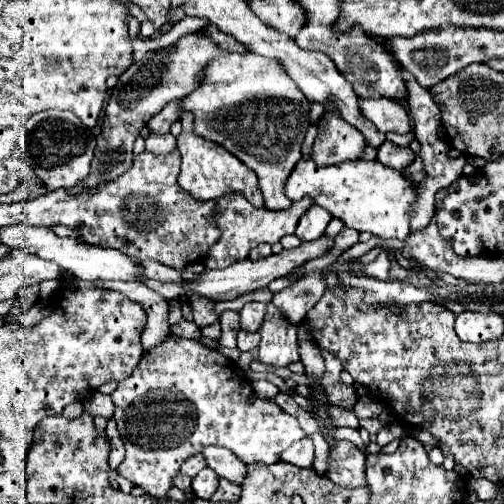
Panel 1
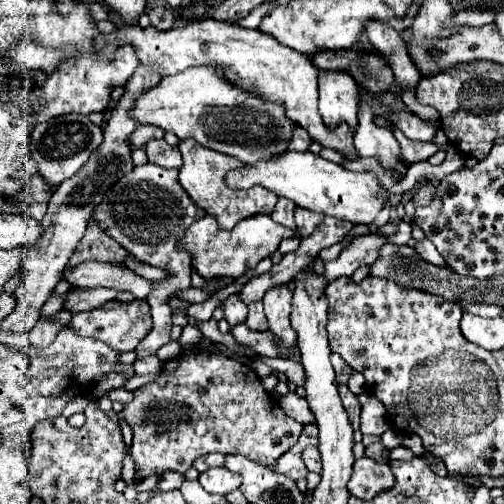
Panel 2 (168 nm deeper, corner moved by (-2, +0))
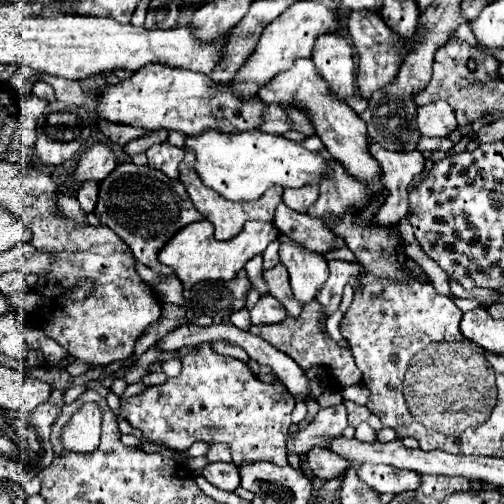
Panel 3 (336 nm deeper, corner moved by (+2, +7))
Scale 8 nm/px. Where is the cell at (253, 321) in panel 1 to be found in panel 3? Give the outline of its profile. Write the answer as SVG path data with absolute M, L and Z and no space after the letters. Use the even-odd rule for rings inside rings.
M262 296L252 308L250 308L252 324L272 324L282 322L286 318L286 310L280 306L280 302L272 296Z

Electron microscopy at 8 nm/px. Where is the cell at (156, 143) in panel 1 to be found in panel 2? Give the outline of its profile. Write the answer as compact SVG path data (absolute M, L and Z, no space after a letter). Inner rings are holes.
M164 139L162 141L148 141L146 155L148 155L150 163L156 163L166 169L180 169L182 167L182 157L180 157L178 147L168 145Z

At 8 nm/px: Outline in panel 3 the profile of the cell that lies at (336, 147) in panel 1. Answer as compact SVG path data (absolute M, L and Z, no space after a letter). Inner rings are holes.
M324 34L314 44L312 60L318 74L328 82L328 90L338 100L352 98L356 94L354 62L350 42L340 34Z

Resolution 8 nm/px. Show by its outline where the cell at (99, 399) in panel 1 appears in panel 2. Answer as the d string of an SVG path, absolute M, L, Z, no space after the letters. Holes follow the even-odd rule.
M124 387L110 391L106 397L110 397L110 401L120 401L120 403L130 403L134 399L134 391L128 391Z

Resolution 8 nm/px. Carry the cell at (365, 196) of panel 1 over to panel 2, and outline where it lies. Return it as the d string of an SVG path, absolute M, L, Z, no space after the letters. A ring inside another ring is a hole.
M284 151L282 155L276 155L268 161L258 161L254 165L232 169L226 175L226 183L230 189L250 189L254 185L260 185L280 197L294 201L298 207L348 219L356 225L370 225L374 217L382 211L386 201L386 193L382 191L382 185L374 179L372 173L346 171L338 163L326 161L310 151Z

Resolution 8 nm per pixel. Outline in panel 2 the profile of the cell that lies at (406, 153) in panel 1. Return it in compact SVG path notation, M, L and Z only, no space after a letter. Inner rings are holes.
M394 129L394 137L398 139L400 143L400 149L402 149L402 159L412 165L416 161L426 161L428 157L432 157L436 151L440 151L438 145L434 143L416 143L416 141L410 141L408 137L404 137L404 133L400 133L398 129Z

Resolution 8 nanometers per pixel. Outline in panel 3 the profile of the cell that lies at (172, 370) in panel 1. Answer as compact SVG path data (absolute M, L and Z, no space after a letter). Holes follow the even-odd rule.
M200 344L196 354L182 356L182 372L176 378L168 378L160 386L146 386L140 394L122 402L120 414L138 430L142 430L144 440L162 444L168 450L184 452L194 442L224 442L232 450L234 464L268 460L278 466L286 464L286 438L290 432L290 414L294 410L294 396L284 388L284 384L264 384L260 382L250 368L232 358L212 352L210 344Z

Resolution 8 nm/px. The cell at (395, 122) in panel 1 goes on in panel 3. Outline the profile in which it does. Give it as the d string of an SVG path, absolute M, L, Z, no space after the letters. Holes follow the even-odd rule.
M432 102L416 110L416 124L422 136L448 136L456 130L456 118L446 102Z

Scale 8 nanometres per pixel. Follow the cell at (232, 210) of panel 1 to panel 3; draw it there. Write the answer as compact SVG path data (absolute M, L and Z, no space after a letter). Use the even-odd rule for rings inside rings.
M200 220L194 224L188 224L182 228L160 252L158 260L170 268L174 268L176 276L184 284L184 288L194 286L200 280L232 280L240 268L254 258L256 254L262 254L270 242L278 238L280 230L272 222L250 220L244 224L242 232L228 242L220 242L214 238L214 226L208 220Z

